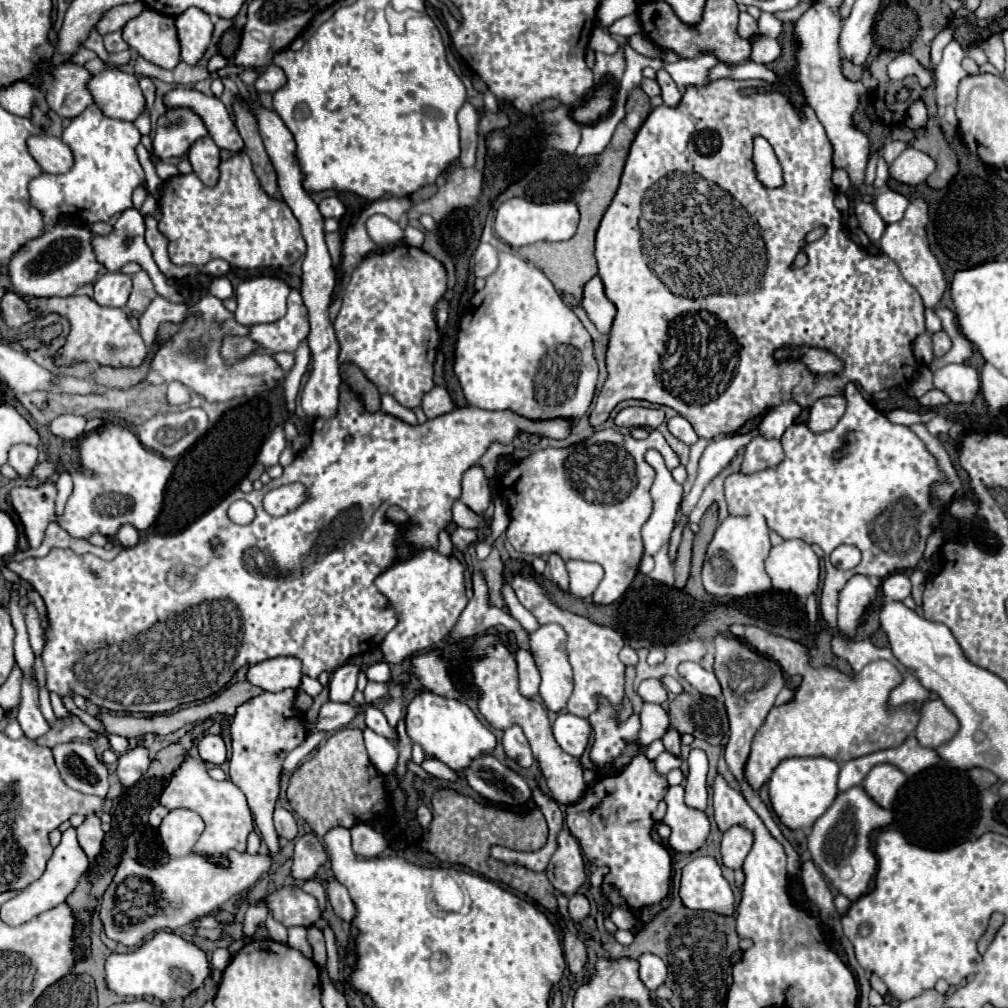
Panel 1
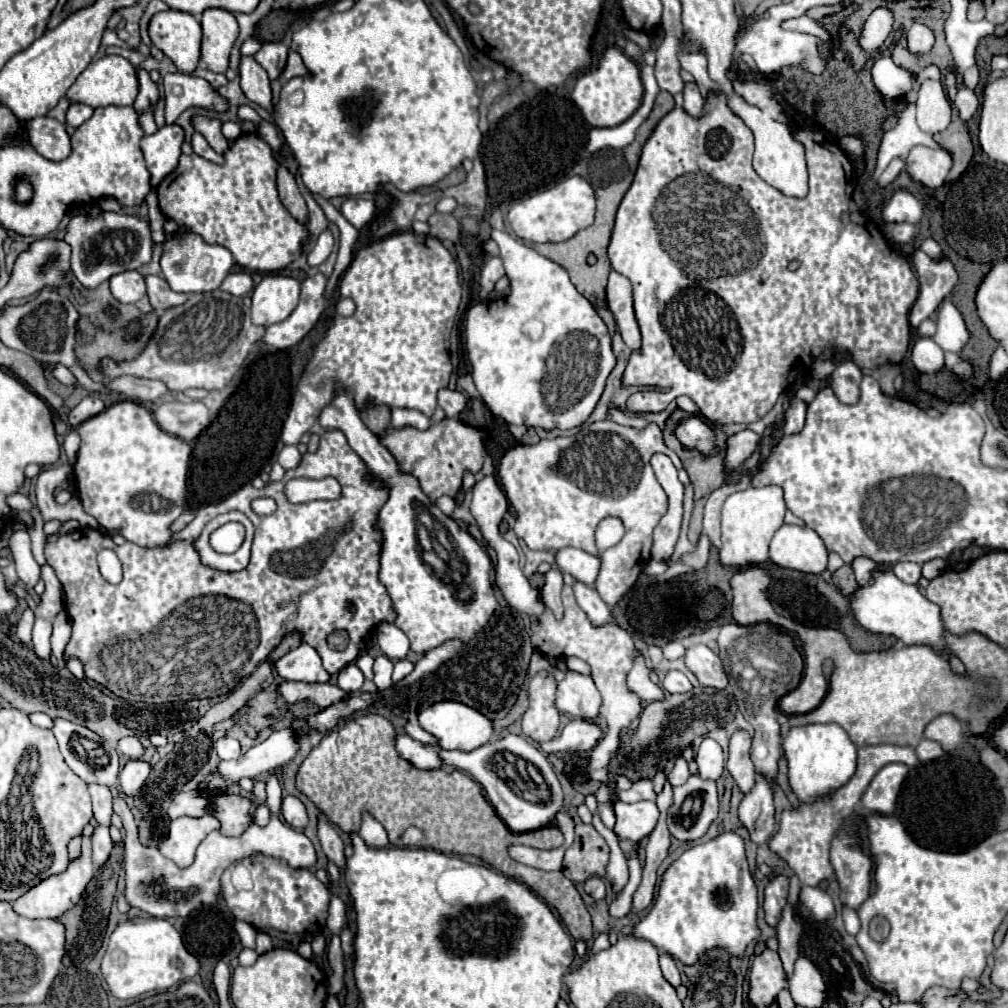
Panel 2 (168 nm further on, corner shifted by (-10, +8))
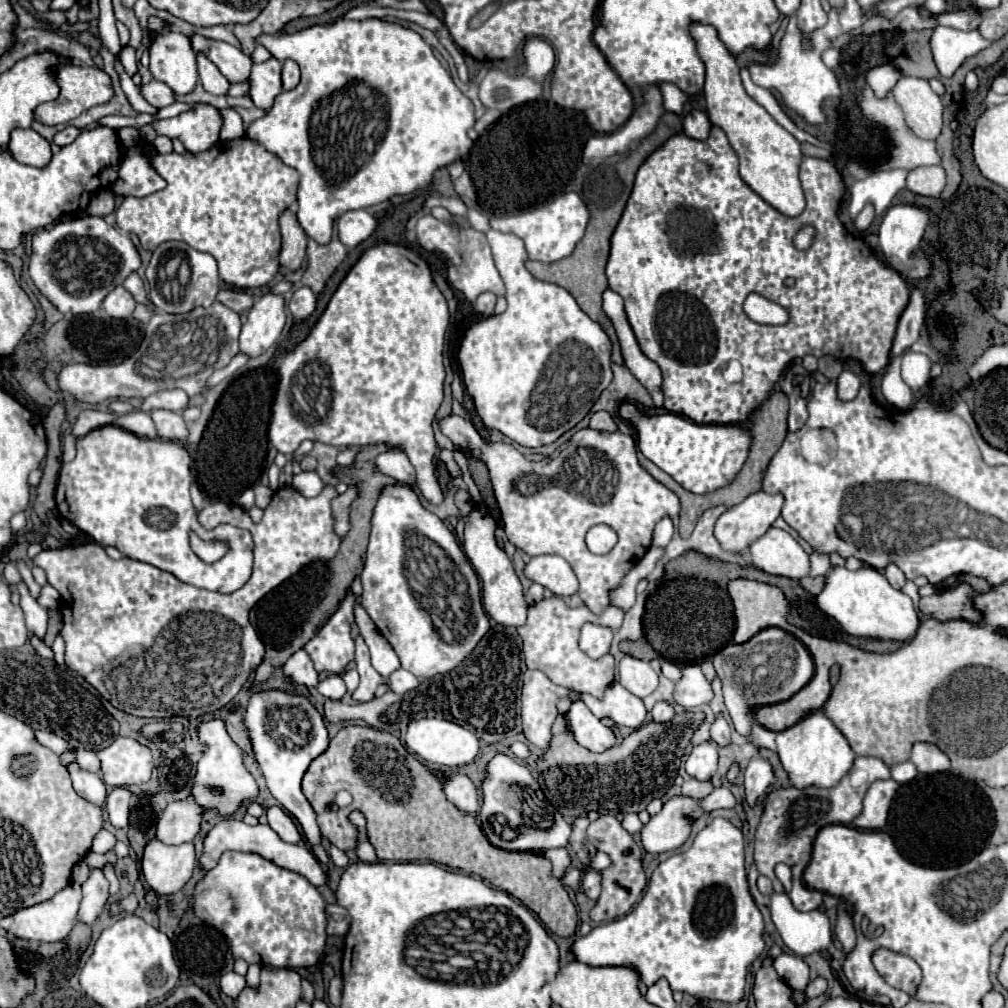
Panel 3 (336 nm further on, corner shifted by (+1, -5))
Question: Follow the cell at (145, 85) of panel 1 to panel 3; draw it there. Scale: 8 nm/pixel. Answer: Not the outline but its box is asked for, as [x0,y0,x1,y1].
[120,47,138,77]

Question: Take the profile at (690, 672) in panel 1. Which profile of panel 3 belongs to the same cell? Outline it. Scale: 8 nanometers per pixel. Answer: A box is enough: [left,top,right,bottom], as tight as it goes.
[674,663,714,709]

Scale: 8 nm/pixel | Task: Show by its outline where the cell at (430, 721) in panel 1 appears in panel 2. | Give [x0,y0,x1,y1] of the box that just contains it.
[419,702,493,752]

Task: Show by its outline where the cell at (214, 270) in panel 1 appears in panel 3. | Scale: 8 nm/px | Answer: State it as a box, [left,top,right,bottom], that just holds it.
[146,241,220,313]

